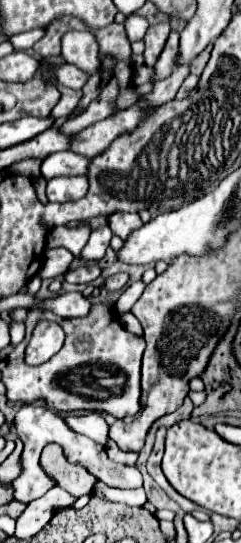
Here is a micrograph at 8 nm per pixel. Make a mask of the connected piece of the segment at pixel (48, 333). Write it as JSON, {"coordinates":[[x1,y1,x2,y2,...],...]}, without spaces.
{"coordinates":[[47,326,41,332,33,332,31,336,31,344,25,350,25,362,29,366,37,366,47,362,51,356,55,356,65,342,65,332,61,326]]}

